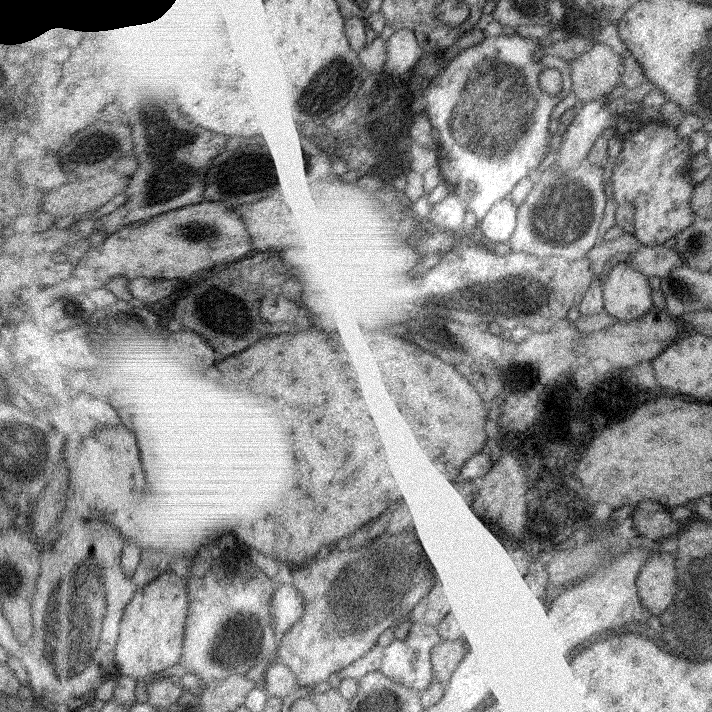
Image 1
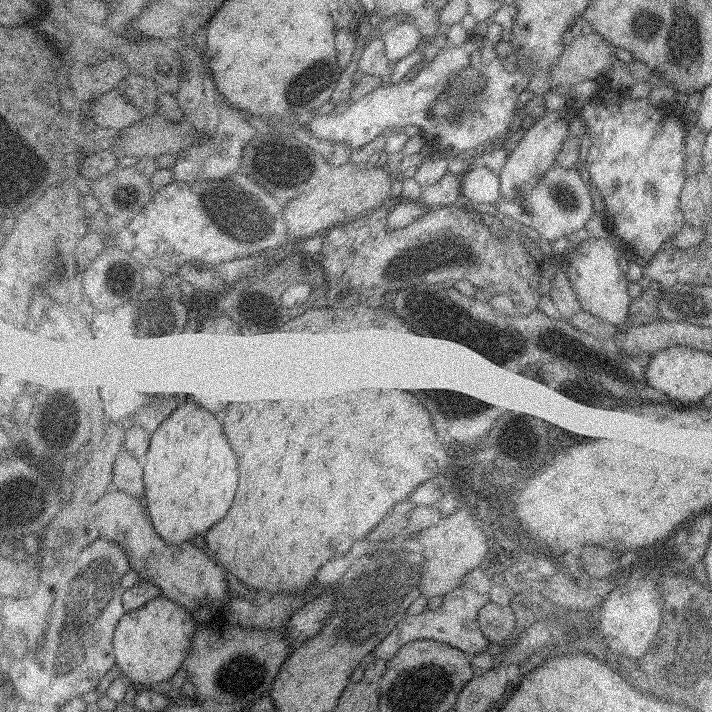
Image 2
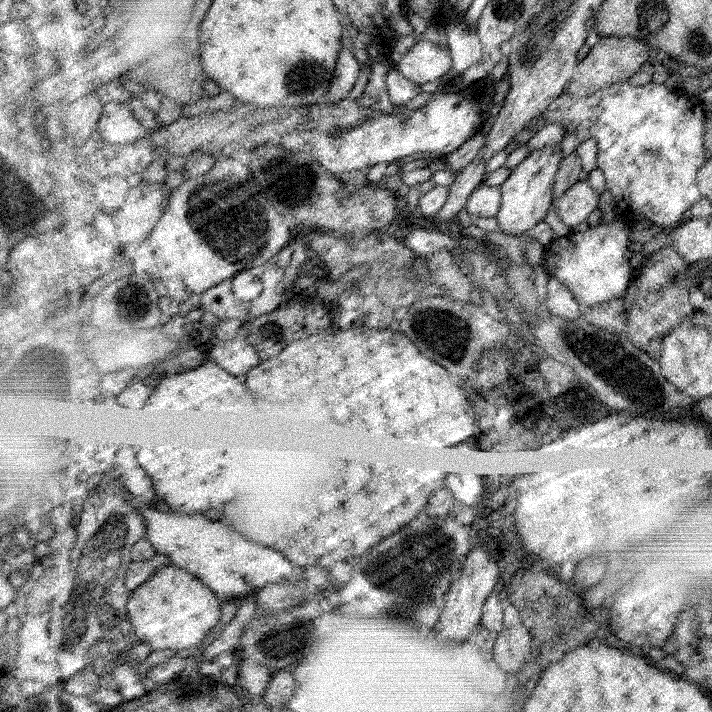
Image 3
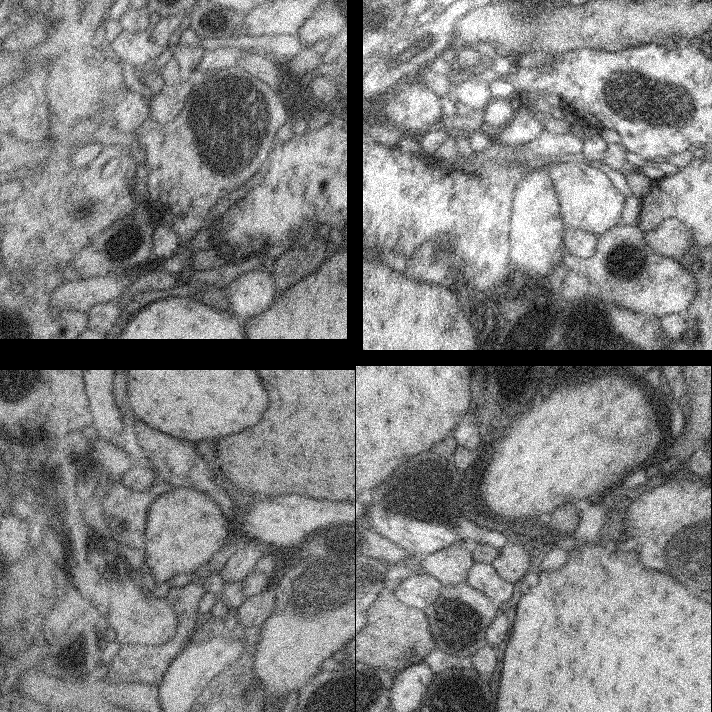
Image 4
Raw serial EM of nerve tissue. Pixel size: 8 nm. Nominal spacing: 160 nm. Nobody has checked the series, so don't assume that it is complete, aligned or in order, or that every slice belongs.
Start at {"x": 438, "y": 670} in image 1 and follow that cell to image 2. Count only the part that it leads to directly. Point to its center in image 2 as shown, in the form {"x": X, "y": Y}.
{"x": 497, "y": 622}

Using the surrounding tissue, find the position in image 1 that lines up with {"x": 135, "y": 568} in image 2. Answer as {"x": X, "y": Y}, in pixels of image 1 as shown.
{"x": 141, "y": 536}

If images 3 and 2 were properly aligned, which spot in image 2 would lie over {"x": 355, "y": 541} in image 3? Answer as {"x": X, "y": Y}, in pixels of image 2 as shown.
{"x": 321, "y": 556}

